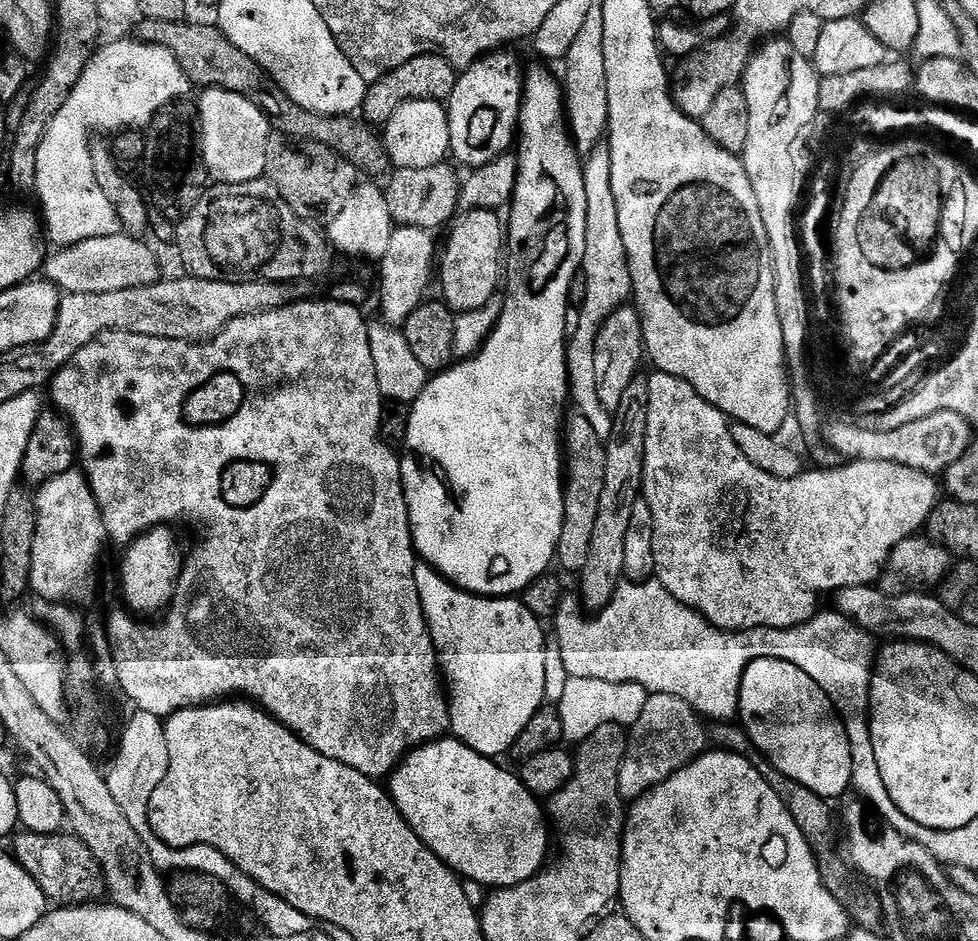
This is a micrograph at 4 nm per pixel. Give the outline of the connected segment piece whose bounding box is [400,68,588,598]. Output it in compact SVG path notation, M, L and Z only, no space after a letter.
M536 68L524 76L524 91L520 101L518 121L518 167L516 169L516 189L512 195L510 211L506 216L510 225L510 253L506 258L506 291L503 293L504 309L478 352L468 359L461 359L433 375L420 397L410 406L408 412L408 453L400 456L400 481L404 483L404 497L408 503L408 517L412 527L412 543L419 559L432 565L444 579L457 588L462 588L473 596L489 598L512 598L523 593L539 576L545 575L556 560L556 547L562 534L564 521L564 486L562 475L562 425L566 420L564 403L570 400L567 372L566 341L570 333L566 330L566 314L570 311L568 295L576 272L581 271L586 254L586 188L582 156L573 143L569 125L566 123L565 93L561 81L555 80L544 68Z

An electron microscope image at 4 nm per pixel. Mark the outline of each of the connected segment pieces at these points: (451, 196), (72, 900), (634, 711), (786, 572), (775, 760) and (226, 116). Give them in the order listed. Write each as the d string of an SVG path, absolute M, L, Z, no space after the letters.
M448 162L426 166L426 170L396 168L391 173L391 176L393 176L388 188L385 187L383 189L386 206L390 210L390 218L393 225L401 228L422 228L427 230L440 228L444 223L447 225L457 215L460 208L460 186L462 180L459 175L456 177L455 170L457 171Z
M27 830L17 833L12 842L13 856L28 874L39 884L49 901L64 906L82 906L93 897L104 896L106 885L104 873L93 852L74 834L59 832L54 835L40 835Z
M565 679L564 689L560 692L558 711L562 718L564 740L579 746L598 726L618 724L631 726L642 714L642 706L646 706L649 692L637 684L615 684L601 680L574 680Z
M653 371L648 376L648 425L646 426L646 454L644 455L644 479L642 498L654 514L654 576L663 588L678 602L704 617L714 628L722 632L746 632L749 628L793 628L802 626L821 611L820 599L831 597L843 588L854 586L872 586L879 581L884 567L888 565L890 554L898 542L917 535L932 517L942 488L935 475L910 470L908 466L898 466L892 462L874 462L873 460L853 460L843 465L845 468L829 467L827 470L811 472L805 470L794 478L774 478L766 470L758 470L734 442L730 421L713 404L706 402L686 382L674 378L665 372Z
M758 658L754 662L750 662L750 666L744 671L742 686L740 687L740 710L738 720L745 734L752 739L753 746L756 747L778 771L782 774L786 774L786 778L790 778L794 782L806 786L806 790L810 790L814 794L818 794L824 797L825 800L832 802L835 801L835 796L840 796L844 791L849 791L849 789L852 788L852 751L850 750L848 735L844 729L844 721L836 715L836 710L832 706L832 701L829 700L827 694L820 689L818 682L814 682L814 678L810 678L810 674L806 674L806 670L802 670L790 662L771 660L770 658Z
M206 88L199 93L198 143L204 155L209 177L217 185L243 186L251 180L260 180L266 173L266 154L270 139L270 125L262 114L242 94L221 88Z

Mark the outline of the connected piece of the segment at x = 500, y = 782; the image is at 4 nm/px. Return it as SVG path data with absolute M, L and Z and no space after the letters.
M441 738L438 740L432 741L431 744L424 744L421 748L413 749L408 753L407 756L404 757L403 760L400 761L400 767L396 769L395 772L392 773L390 777L390 783L392 783L392 788L390 787L390 795L392 800L396 803L396 810L402 814L402 818L406 821L410 827L414 830L414 834L418 834L418 838L424 843L428 849L435 854L442 863L447 864L449 868L452 869L453 872L456 873L457 876L463 878L465 881L473 880L476 884L485 884L488 887L488 890L495 890L497 888L513 888L514 886L518 886L522 882L526 882L530 878L534 878L537 876L540 871L549 863L550 855L548 856L548 828L544 825L544 816L546 820L546 812L540 809L541 801L537 799L537 797L532 796L530 794L530 790L526 790L526 786L521 782L519 775L515 771L507 772L504 768L499 768L497 761L493 759L491 756L479 756L474 750L470 750L470 746L466 746L462 743L461 740L457 740L455 738Z

